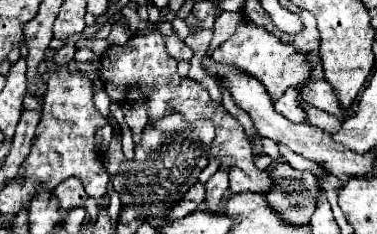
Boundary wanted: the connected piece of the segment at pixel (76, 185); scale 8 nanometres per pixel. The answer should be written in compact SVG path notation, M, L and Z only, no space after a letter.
M74 176L62 180L62 182L56 186L54 194L58 196L60 206L62 206L64 210L72 210L72 208L84 206L84 200L86 200L84 186L82 186L82 182L80 182L78 178L74 178Z

